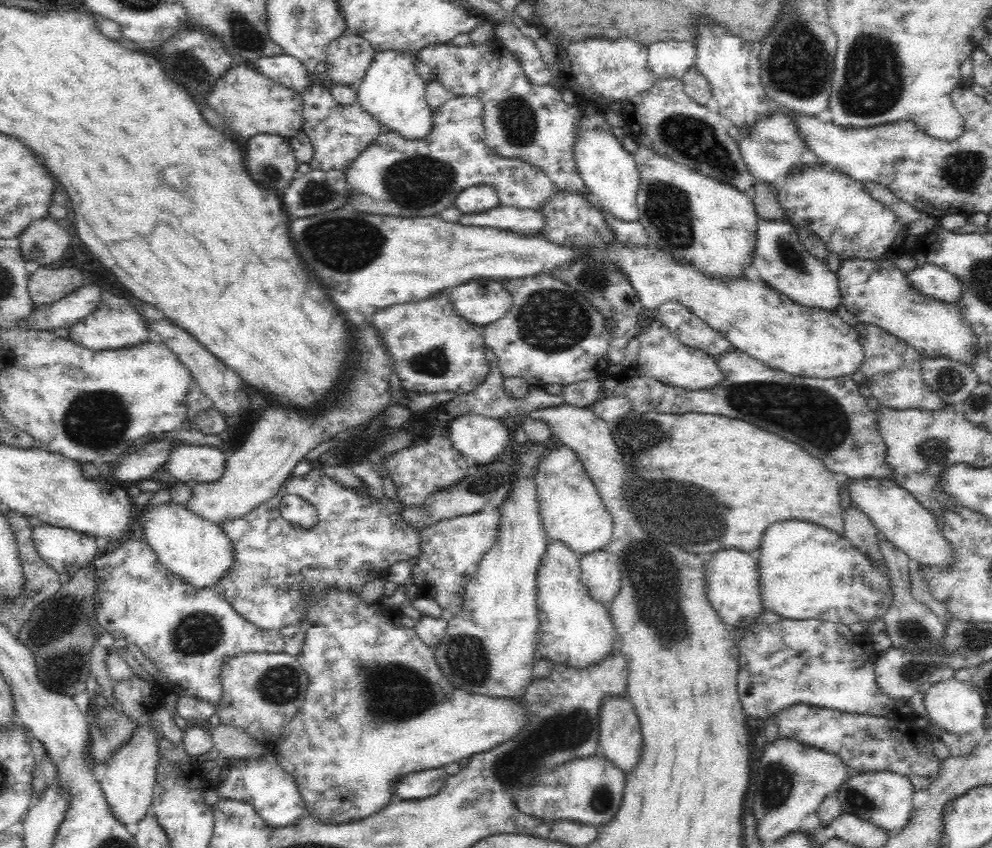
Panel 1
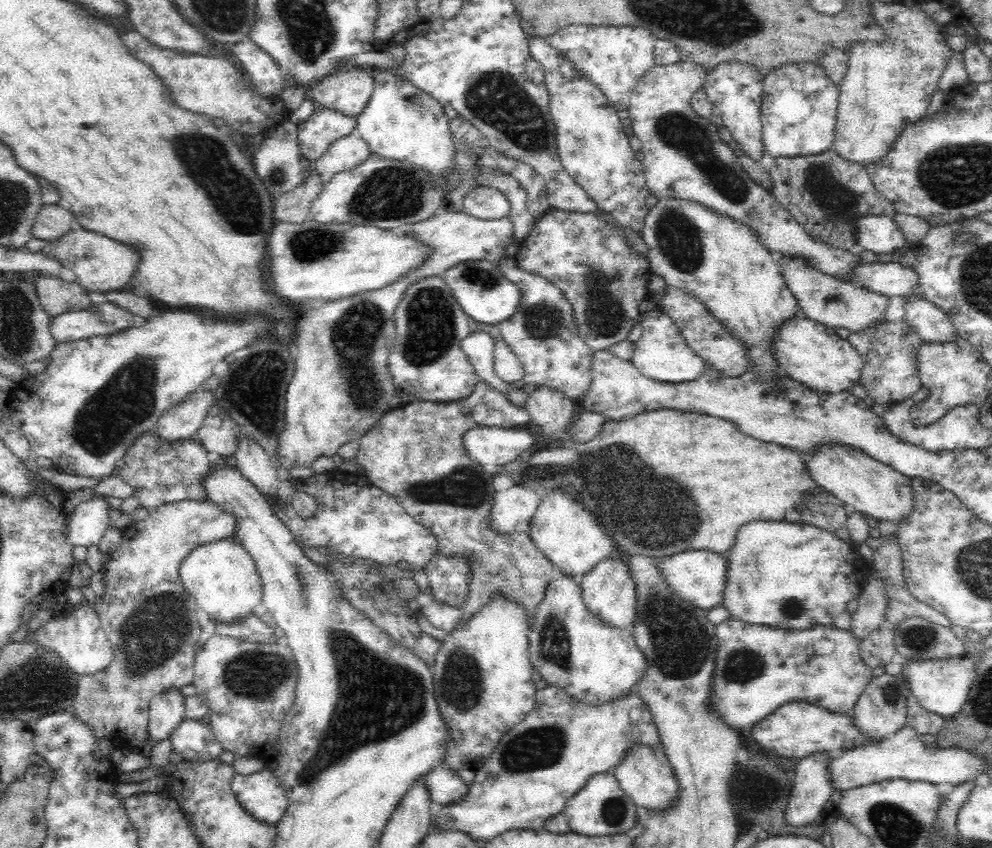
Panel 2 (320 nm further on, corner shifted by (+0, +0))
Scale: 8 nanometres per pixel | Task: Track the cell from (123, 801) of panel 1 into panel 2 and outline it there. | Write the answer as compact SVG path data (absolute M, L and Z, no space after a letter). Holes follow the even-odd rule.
M176 688L167 689L151 699L148 734L153 740L168 739L170 733L185 719L183 702L186 696Z

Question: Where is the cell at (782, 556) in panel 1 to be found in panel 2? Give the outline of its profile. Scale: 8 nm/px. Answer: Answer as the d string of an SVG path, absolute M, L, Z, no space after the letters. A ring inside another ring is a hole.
M748 522L746 526L740 526L736 532L736 538L732 542L732 548L728 550L726 556L726 578L724 578L724 594L722 606L730 613L730 618L750 625L766 625L779 630L807 630L816 626L830 626L842 610L846 609L846 604L850 600L858 599L863 586L871 574L872 562L866 561L857 551L856 546L850 541L836 538L829 530L821 529L818 526L806 523L791 522Z

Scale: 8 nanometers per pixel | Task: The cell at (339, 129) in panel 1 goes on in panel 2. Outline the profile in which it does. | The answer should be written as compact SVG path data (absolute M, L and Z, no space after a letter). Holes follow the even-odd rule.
M355 128L348 136L336 140L328 152L312 166L326 184L336 174L354 170L356 166L364 164L371 157L367 143L360 138L360 133Z

